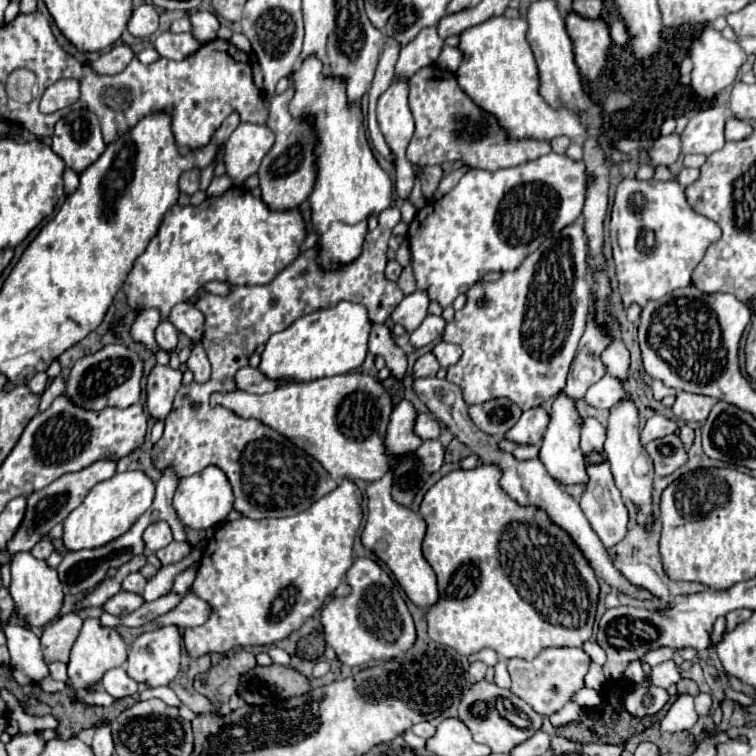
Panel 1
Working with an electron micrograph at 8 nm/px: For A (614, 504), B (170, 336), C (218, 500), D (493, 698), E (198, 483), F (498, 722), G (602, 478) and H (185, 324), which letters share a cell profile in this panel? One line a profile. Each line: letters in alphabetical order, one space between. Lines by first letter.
A G
B
C E
D F
H

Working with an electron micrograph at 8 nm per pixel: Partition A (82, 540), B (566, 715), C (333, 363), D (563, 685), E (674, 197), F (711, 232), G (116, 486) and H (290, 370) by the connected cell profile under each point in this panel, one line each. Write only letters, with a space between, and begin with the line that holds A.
A G
B
C H
D
E F

